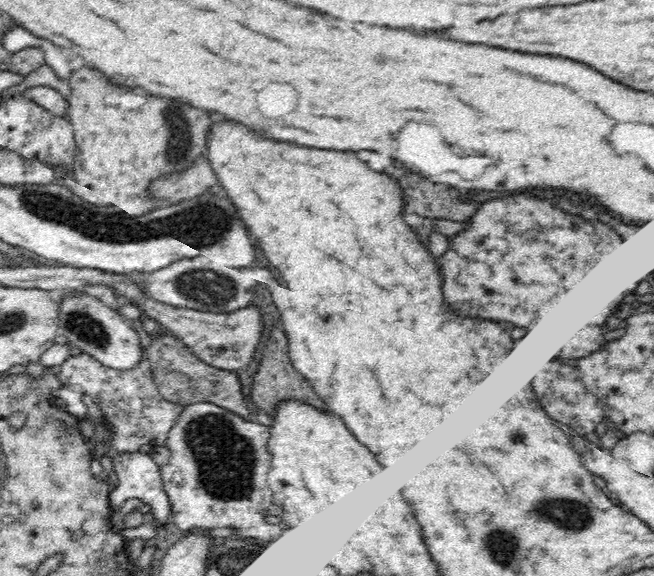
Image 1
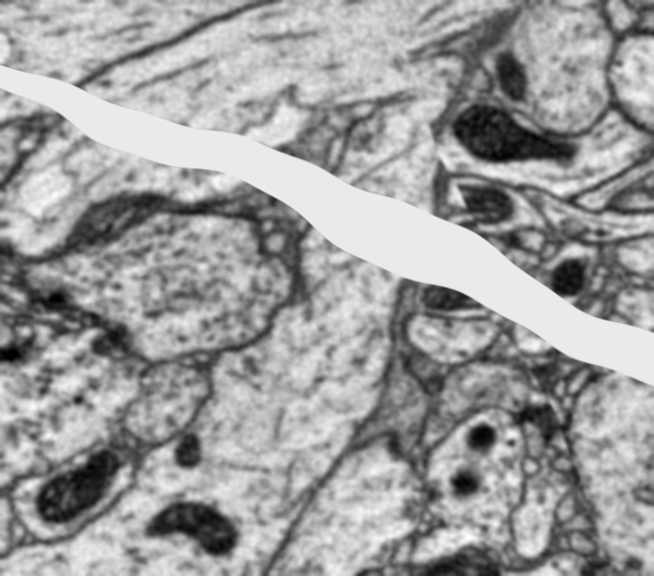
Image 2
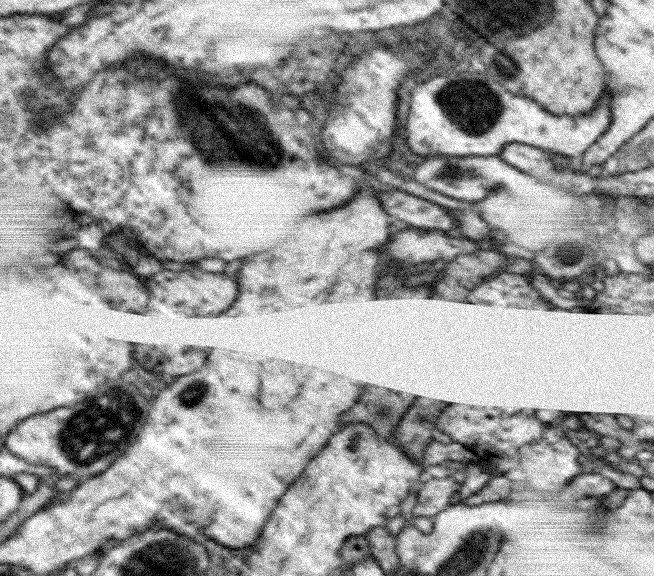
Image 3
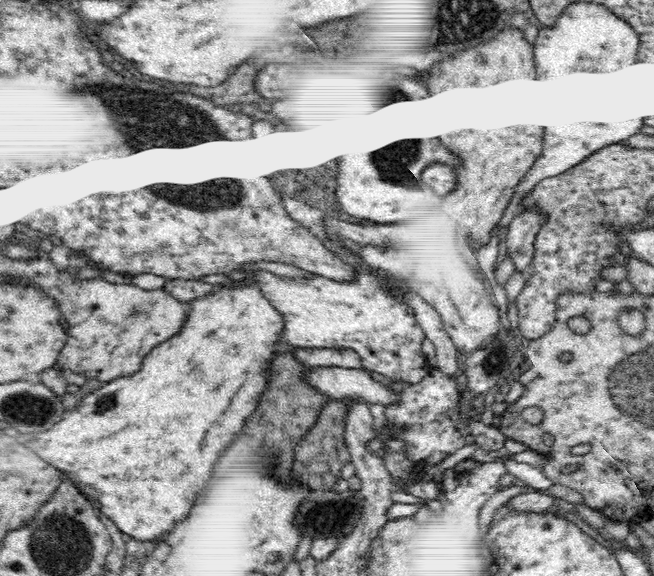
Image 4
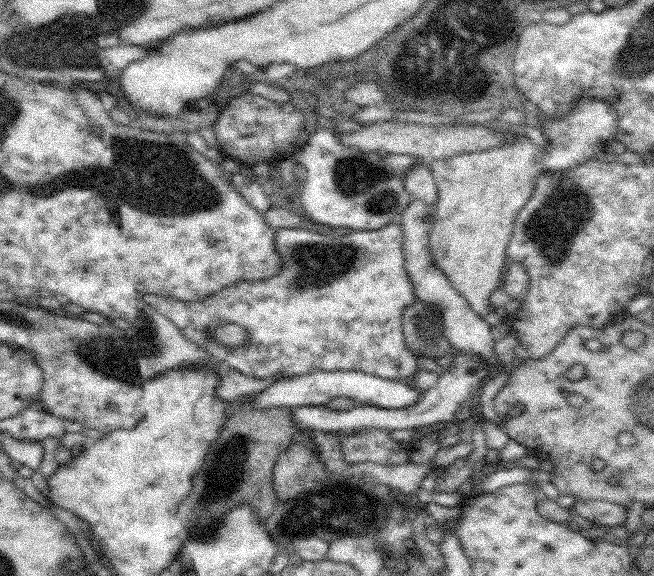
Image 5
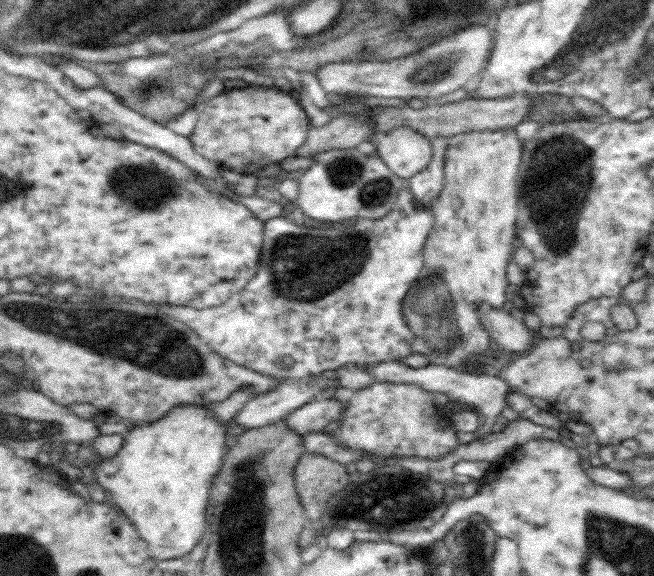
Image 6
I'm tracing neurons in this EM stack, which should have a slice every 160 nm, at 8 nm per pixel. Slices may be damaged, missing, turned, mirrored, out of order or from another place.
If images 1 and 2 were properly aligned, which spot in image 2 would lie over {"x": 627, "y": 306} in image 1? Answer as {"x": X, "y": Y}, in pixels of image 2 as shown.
{"x": 115, "y": 331}

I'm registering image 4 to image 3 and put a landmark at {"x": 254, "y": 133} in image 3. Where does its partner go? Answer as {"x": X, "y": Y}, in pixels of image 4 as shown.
{"x": 224, "y": 189}

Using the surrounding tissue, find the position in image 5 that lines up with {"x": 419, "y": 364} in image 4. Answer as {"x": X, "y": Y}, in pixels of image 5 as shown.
{"x": 424, "y": 369}

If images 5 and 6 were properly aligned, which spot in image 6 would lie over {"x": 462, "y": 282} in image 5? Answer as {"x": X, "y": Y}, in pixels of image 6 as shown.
{"x": 493, "y": 269}

